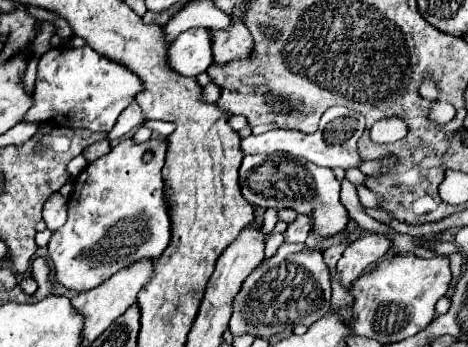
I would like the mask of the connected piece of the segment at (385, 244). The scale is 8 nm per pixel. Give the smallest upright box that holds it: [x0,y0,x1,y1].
[338,233,392,285]

